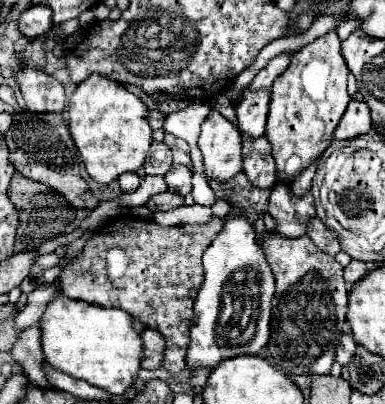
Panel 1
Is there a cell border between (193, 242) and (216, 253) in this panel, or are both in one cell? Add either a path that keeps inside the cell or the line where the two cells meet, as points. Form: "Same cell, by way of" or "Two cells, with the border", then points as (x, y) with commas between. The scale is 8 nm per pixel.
Two cells, with the border (198, 291), (198, 289), (201, 289), (202, 281), (204, 281), (203, 254), (213, 243), (217, 234), (223, 229), (223, 220)

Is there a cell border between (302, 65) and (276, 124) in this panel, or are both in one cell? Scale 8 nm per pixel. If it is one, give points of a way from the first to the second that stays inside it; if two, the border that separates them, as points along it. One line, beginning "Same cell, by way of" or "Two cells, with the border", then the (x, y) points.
Same cell, by way of (295, 77), (290, 100), (278, 104)

